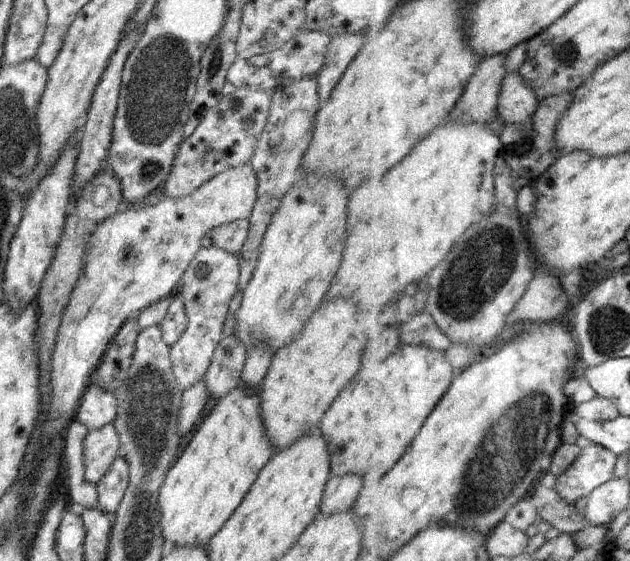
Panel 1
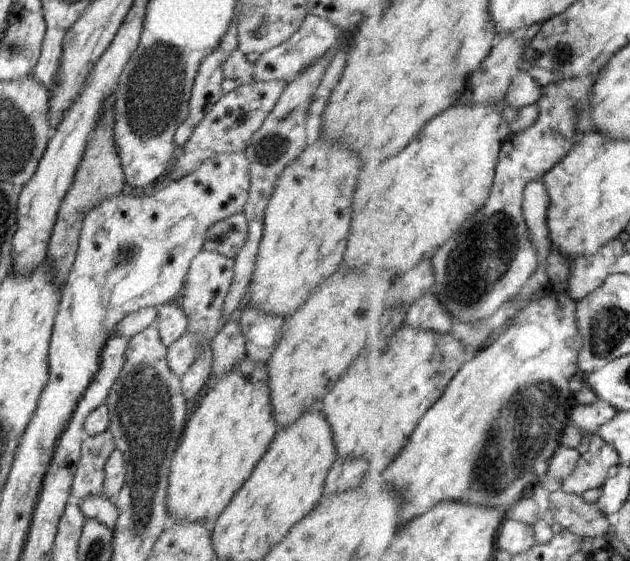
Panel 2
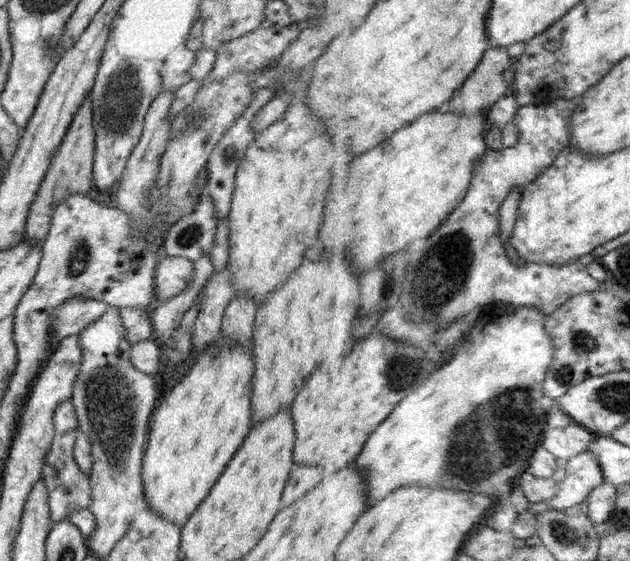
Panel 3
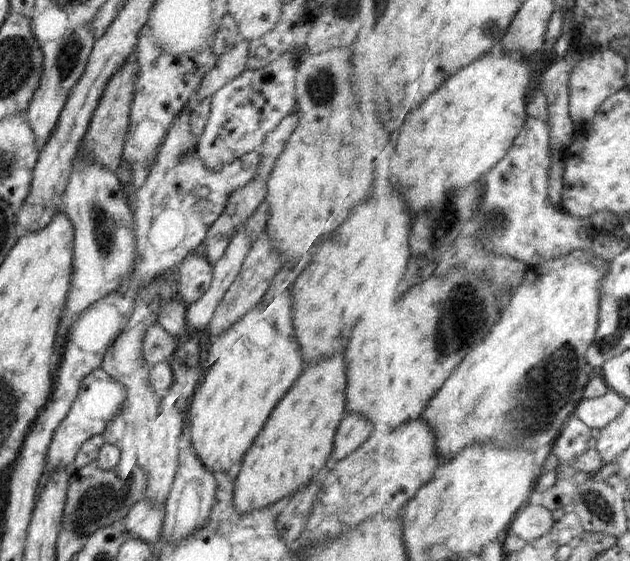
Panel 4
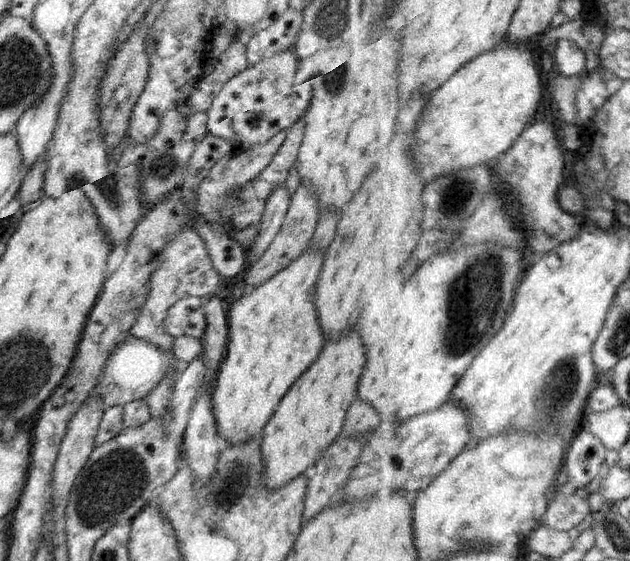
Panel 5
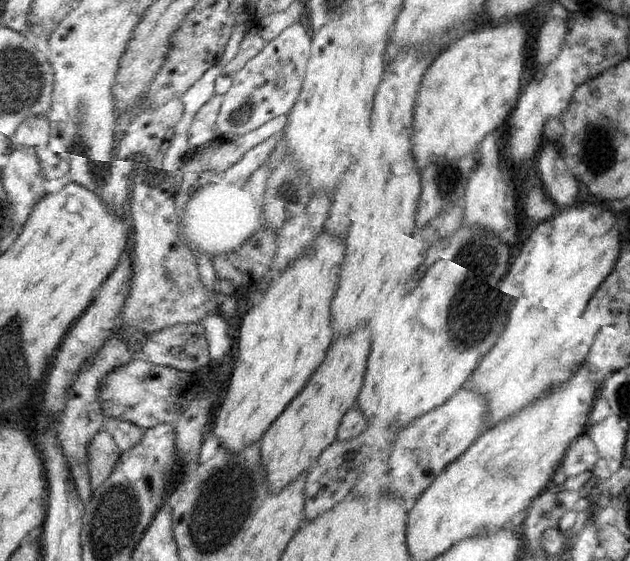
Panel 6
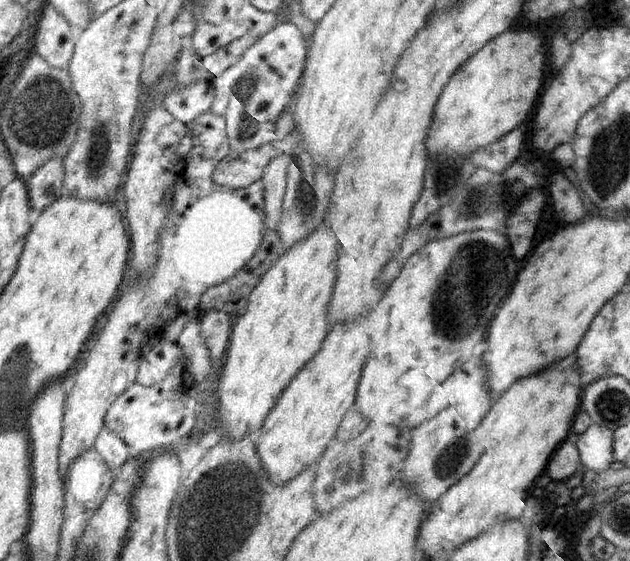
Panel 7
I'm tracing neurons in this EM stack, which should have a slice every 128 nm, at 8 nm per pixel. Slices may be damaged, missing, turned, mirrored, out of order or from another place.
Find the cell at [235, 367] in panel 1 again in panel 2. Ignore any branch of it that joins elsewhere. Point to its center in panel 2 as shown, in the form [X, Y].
[229, 347]

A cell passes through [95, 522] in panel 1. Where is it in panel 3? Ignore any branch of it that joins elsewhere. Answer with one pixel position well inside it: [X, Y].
[66, 547]

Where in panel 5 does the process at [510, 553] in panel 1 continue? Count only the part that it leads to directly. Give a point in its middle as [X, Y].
[552, 543]

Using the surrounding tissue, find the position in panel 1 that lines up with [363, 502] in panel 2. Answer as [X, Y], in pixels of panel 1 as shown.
[363, 502]

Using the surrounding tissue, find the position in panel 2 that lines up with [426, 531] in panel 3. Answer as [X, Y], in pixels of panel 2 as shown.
[470, 529]

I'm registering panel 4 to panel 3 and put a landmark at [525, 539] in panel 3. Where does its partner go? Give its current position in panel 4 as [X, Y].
[558, 512]

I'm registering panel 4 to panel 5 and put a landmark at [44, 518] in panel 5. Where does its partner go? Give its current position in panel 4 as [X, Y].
[25, 554]

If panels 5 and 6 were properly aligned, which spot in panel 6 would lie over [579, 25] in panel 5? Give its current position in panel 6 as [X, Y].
[560, 20]

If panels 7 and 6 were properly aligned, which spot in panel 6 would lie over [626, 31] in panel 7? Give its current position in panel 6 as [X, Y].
[618, 5]

